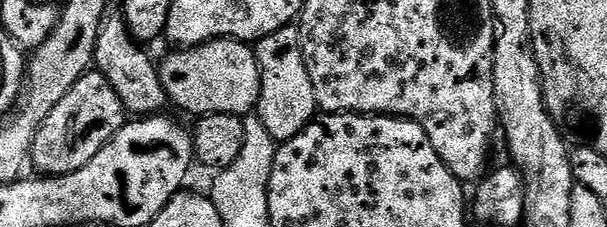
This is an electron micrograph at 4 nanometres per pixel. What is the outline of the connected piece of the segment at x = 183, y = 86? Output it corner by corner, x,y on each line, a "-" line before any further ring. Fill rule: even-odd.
211,39
209,43
203,43
197,47
185,47
183,49
173,50
173,55
168,55
164,59
164,63
159,64
160,80
168,94
168,102
173,108
181,107
184,111
189,111
192,117
199,117
201,115
239,115
241,117
248,117
256,110
256,102
260,99
260,66
256,60
255,50
247,42
239,39

